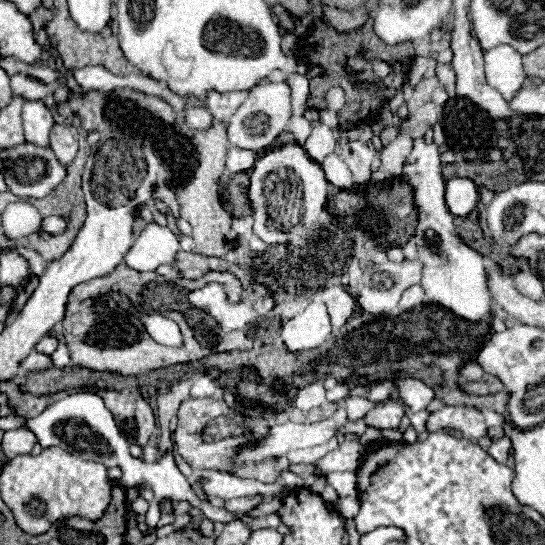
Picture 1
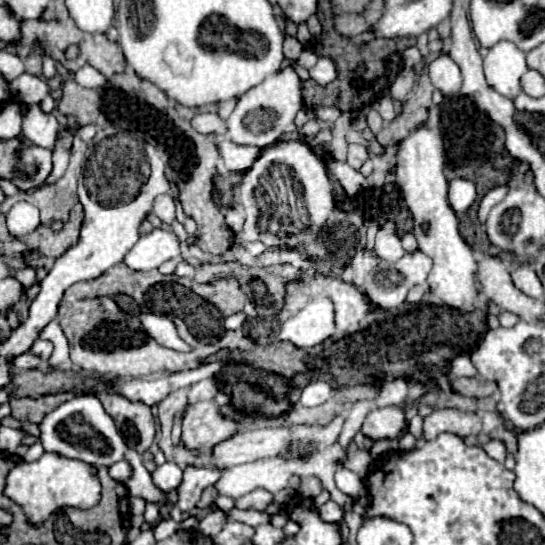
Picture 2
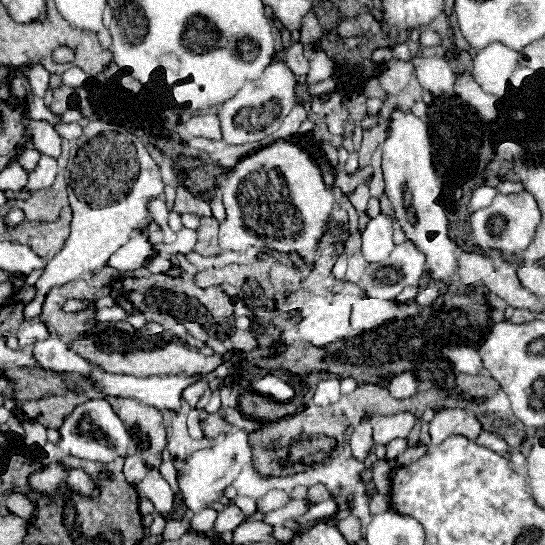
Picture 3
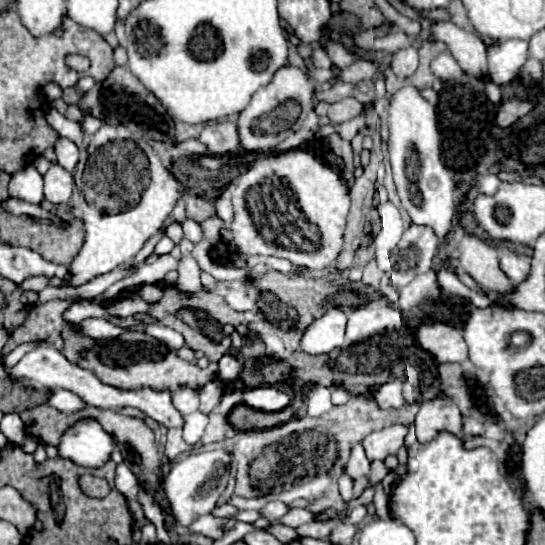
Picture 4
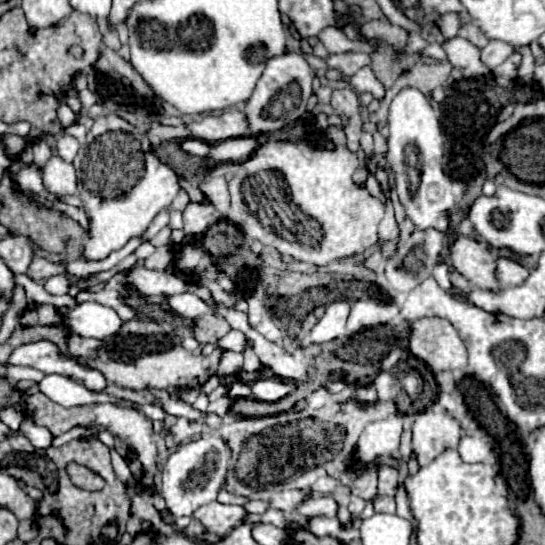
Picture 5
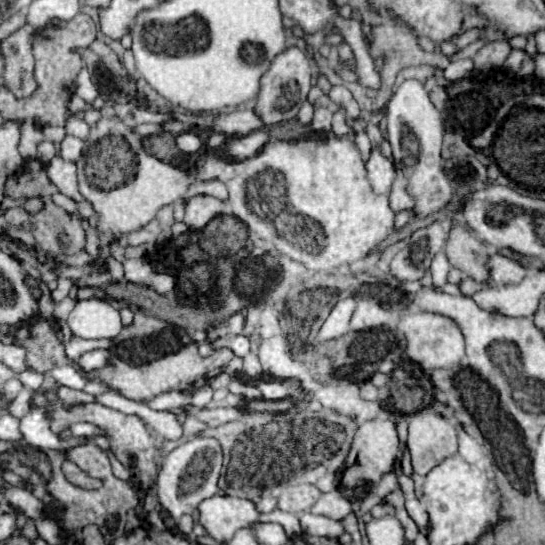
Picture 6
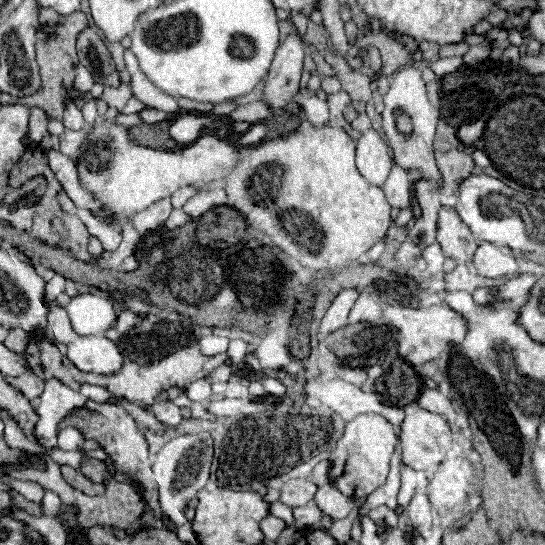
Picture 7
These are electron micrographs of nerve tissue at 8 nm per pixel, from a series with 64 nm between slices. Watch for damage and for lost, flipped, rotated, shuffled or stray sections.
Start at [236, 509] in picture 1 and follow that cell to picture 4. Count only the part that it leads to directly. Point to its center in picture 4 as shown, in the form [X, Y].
[272, 510]

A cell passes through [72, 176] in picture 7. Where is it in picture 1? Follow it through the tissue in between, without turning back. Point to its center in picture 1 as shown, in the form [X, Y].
[63, 139]

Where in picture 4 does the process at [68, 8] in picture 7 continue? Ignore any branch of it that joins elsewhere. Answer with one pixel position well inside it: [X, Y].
[41, 3]

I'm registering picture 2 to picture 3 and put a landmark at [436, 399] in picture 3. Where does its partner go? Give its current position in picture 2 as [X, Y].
[426, 400]

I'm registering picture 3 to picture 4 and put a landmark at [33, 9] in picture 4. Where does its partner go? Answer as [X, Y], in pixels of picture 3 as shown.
[21, 1]

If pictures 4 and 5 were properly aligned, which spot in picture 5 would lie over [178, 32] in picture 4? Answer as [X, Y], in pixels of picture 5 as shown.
[176, 23]

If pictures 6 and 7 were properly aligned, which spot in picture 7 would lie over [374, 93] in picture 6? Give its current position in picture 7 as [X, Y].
[370, 87]

